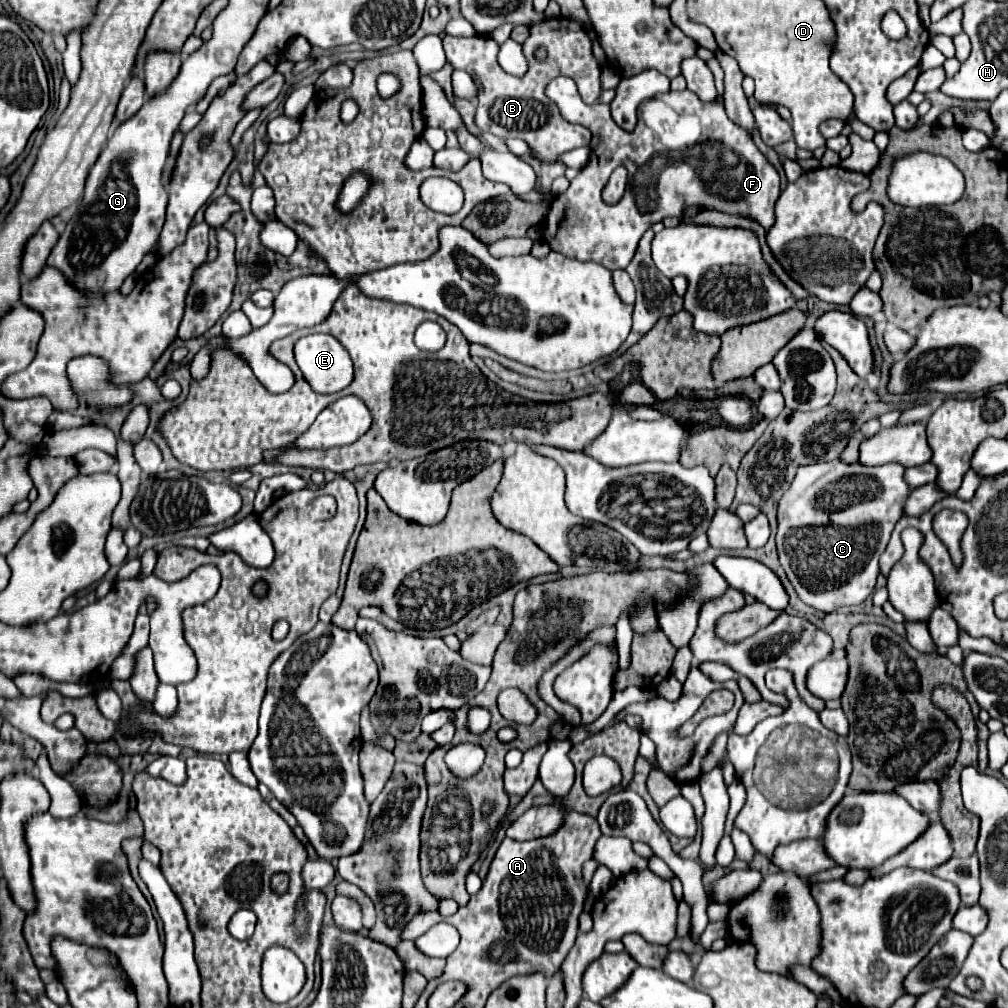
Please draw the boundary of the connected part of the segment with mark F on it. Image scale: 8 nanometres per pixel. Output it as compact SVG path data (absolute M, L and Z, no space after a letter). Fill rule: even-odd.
M568 76L554 78L546 88L546 96L558 104L568 122L584 124L594 134L602 136L602 144L592 150L590 162L570 182L570 188L558 194L550 204L542 226L542 238L548 242L550 250L576 260L598 262L608 270L626 268L638 248L638 240L654 222L666 216L680 218L686 206L698 202L704 208L750 216L766 230L774 224L780 174L758 150L752 136L728 120L720 98L702 102L688 88L668 90L644 100L634 132L626 132L614 124L610 104L584 104L574 80ZM616 162L628 168L628 184L618 204L606 204L602 190Z

